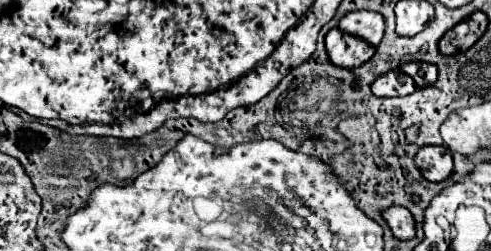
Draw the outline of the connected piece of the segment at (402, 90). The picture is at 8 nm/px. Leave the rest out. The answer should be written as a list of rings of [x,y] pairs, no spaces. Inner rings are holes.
[[[391,70],[381,74],[371,84],[371,90],[375,96],[407,96],[415,92],[415,82],[401,70]]]

